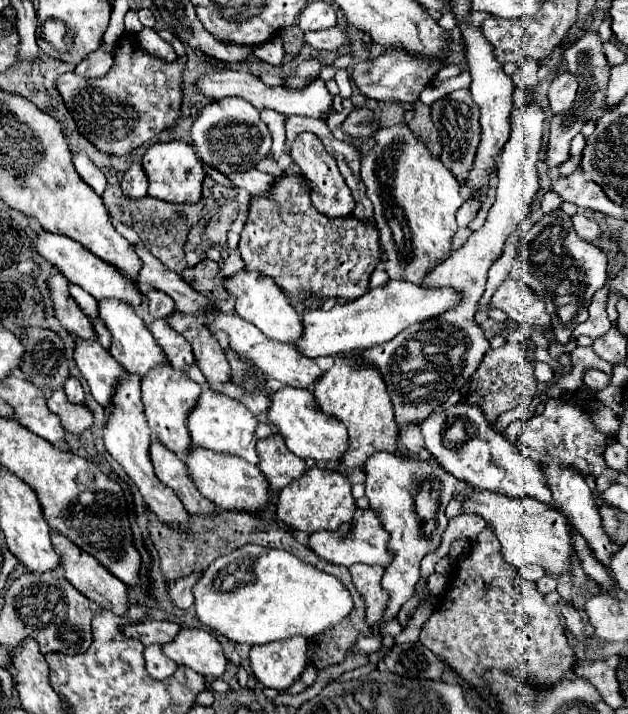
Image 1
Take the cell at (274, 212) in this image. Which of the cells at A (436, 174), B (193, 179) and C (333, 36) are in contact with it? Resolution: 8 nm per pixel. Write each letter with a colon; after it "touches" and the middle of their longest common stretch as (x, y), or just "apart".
A: touches (378, 232)
B: apart
C: apart

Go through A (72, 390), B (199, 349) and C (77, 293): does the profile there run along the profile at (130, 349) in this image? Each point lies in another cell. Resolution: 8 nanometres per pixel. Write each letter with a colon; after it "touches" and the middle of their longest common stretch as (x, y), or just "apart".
A: apart
B: apart
C: touches (98, 308)

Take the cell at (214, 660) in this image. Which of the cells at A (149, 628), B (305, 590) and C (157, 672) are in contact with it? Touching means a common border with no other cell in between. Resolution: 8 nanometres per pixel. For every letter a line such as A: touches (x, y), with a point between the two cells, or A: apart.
A: touches (173, 638)
B: touches (209, 629)
C: touches (167, 656)

